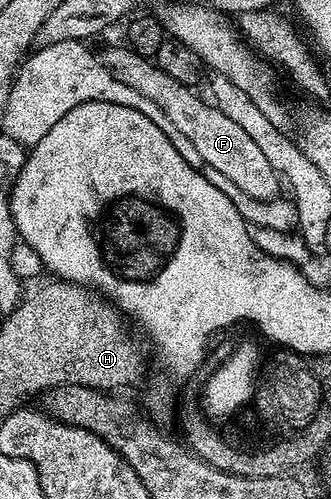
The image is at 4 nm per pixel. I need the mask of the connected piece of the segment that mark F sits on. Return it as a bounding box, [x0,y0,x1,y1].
[99,45,282,201]

